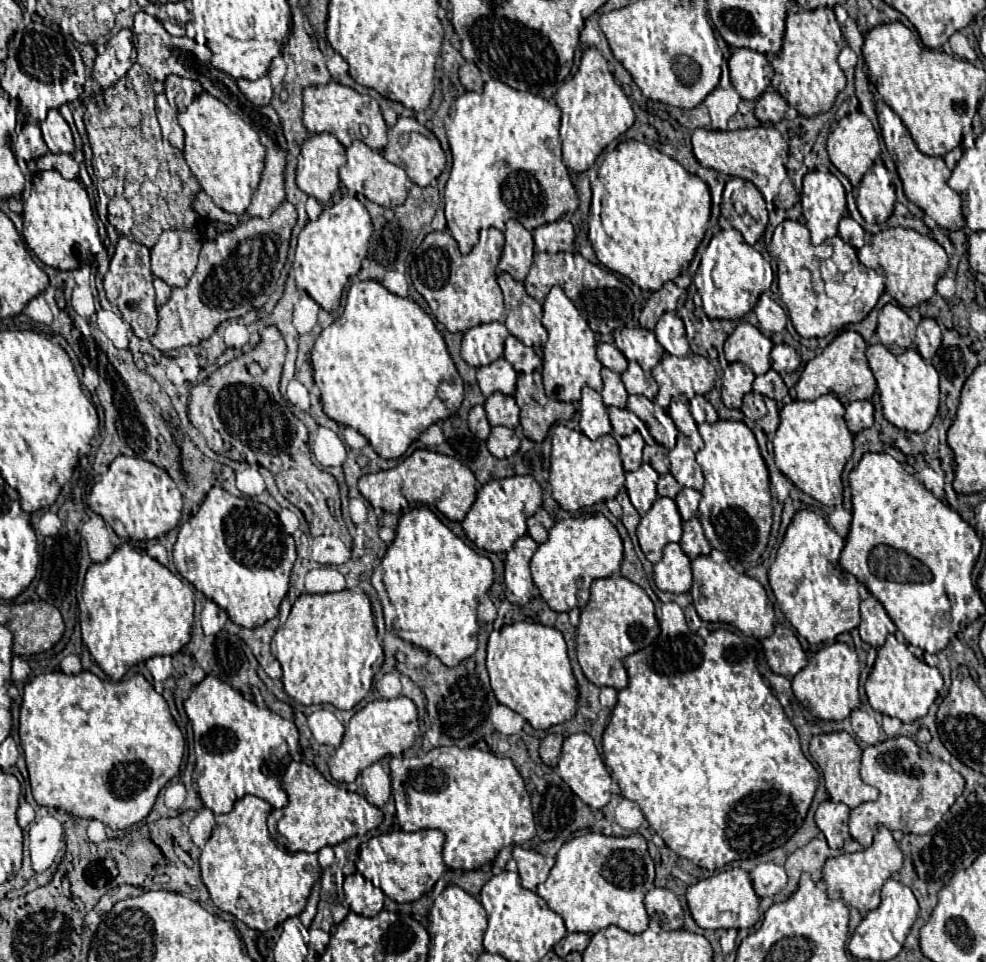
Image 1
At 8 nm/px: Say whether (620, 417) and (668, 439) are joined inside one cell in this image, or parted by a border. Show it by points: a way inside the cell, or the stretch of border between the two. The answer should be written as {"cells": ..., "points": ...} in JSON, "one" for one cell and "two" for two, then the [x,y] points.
{"cells":"two","points":[[627,407],[630,411],[633,411],[633,414],[636,414],[647,425],[649,433],[657,441],[658,445]]}

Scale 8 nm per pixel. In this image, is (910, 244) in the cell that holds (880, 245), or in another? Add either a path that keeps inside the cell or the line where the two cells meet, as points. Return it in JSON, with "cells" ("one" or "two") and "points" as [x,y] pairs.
{"cells":"one","points":[[895,244]]}

